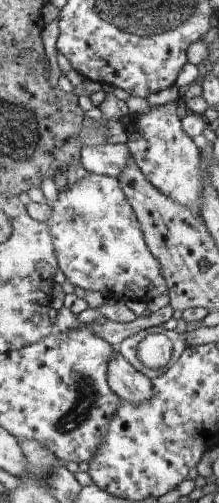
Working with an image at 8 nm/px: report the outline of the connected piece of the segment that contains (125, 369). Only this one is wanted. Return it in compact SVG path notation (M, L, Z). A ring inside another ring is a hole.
M119 351L110 359L109 384L121 400L132 404L148 402L154 394L150 377L137 371Z

